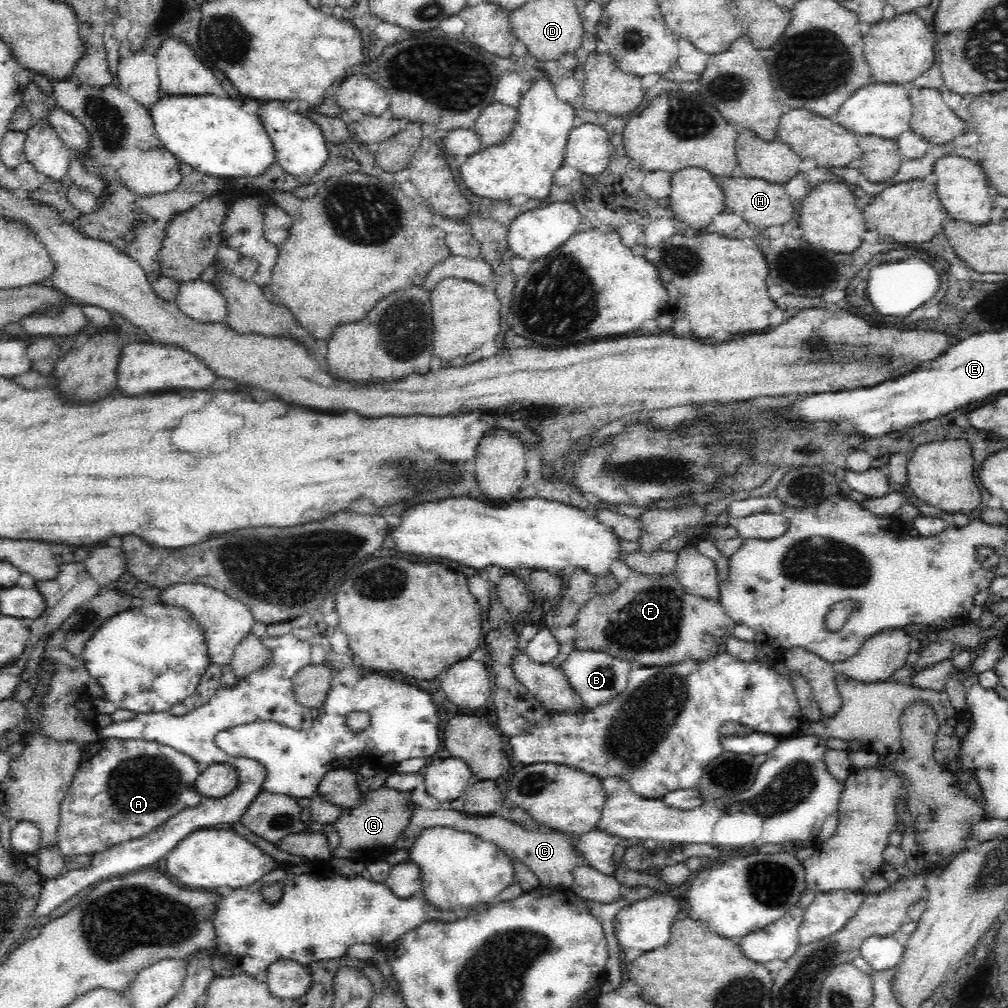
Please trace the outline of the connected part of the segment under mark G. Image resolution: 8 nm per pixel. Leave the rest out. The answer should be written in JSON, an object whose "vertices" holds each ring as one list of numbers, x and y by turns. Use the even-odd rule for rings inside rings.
{"vertices":[[384,786,365,794,361,805,341,809,341,815,334,824,340,835,340,846,333,852,333,857,357,860,363,858,376,847,391,846,402,833,410,820,408,804,413,804,410,793,400,793]]}

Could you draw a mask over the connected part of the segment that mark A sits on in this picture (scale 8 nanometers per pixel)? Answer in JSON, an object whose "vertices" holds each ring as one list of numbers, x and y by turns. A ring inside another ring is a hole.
{"vertices":[[99,739,88,746,61,804,56,845,63,856,97,855,118,844,156,832,171,816,197,807,204,799,195,789,199,763,168,745,144,740]]}

